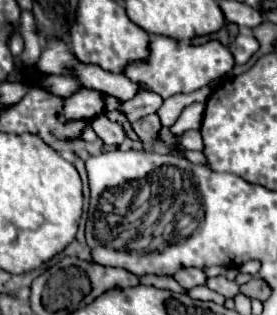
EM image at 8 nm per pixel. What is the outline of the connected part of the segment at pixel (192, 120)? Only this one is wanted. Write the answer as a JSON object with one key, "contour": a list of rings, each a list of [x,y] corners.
{"contour":[[[199,102],[183,108],[177,122],[171,126],[171,132],[181,134],[185,130],[199,130],[201,120],[203,120],[203,112],[205,112],[205,104],[199,104]]]}

